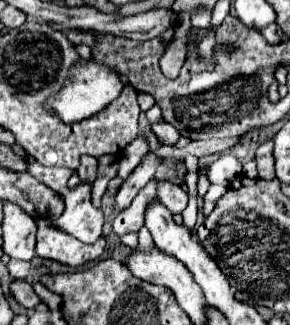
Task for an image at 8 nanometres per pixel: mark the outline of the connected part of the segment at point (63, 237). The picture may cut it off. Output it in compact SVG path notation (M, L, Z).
M34 218L34 222L38 226L36 254L42 258L50 258L68 266L82 266L88 260L96 260L104 250L104 236L94 244L82 244L64 230L58 230L46 218Z

